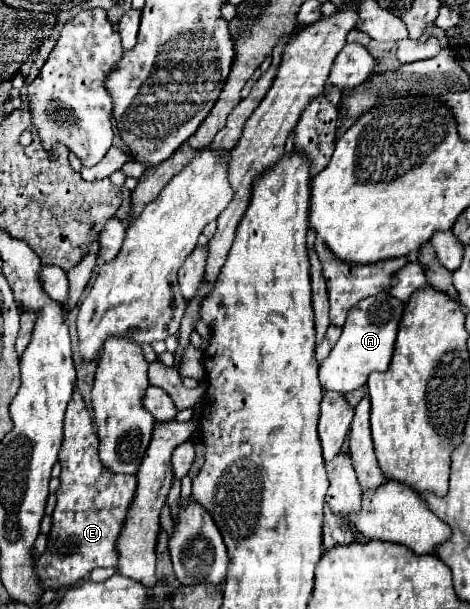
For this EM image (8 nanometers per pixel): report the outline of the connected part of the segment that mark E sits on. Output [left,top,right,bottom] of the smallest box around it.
[36,388,136,590]

